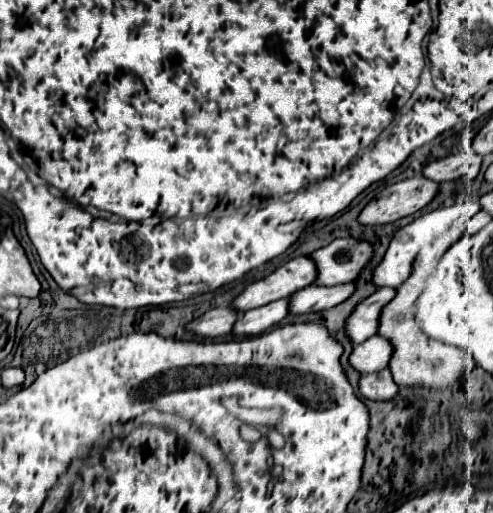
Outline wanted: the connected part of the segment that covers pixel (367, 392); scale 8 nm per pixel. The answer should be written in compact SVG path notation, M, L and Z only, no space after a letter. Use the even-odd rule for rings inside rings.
M382 369L378 373L368 373L360 377L360 393L366 399L374 401L390 401L398 393L398 385L392 379L390 369Z

